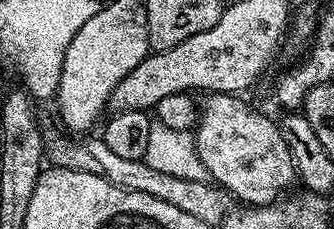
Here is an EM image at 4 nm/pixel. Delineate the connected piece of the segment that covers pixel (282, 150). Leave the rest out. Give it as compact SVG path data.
M212 93L209 94L209 96L207 96L205 99L207 100L206 105L204 101L204 108L201 110L200 116L198 118L198 124L196 126L196 140L198 143L198 154L204 163L209 180L213 182L213 184L225 189L226 192L230 194L231 198L238 200L239 197L239 199L242 200L239 202L245 203L247 206L253 207L256 205L275 204L275 202L277 202L279 198L285 194L282 192L284 192L290 184L295 184L298 175L298 171L294 166L292 151L288 149L288 143L284 143L284 135L280 131L278 121L275 120L275 118L272 119L270 117L265 117L265 115L262 113L257 113L257 111L254 110L252 106L245 105L245 103L242 102L243 98L241 96L235 95L233 93Z

